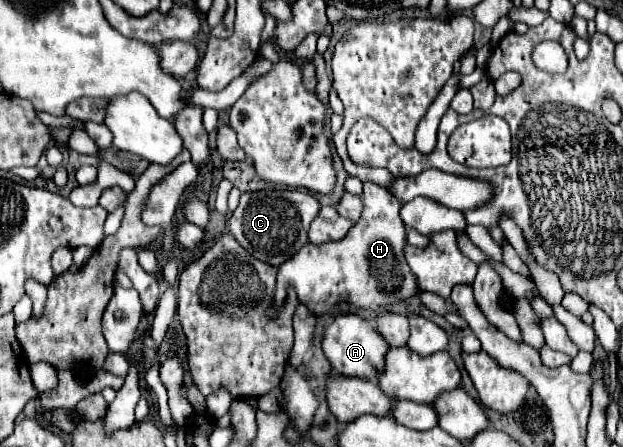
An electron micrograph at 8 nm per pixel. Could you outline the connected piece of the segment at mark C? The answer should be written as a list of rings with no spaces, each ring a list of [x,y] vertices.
[[[269,188],[257,192],[245,192],[239,208],[229,216],[227,228],[235,240],[255,258],[271,266],[281,266],[297,250],[309,242],[309,226],[319,214],[319,202],[297,188]]]

